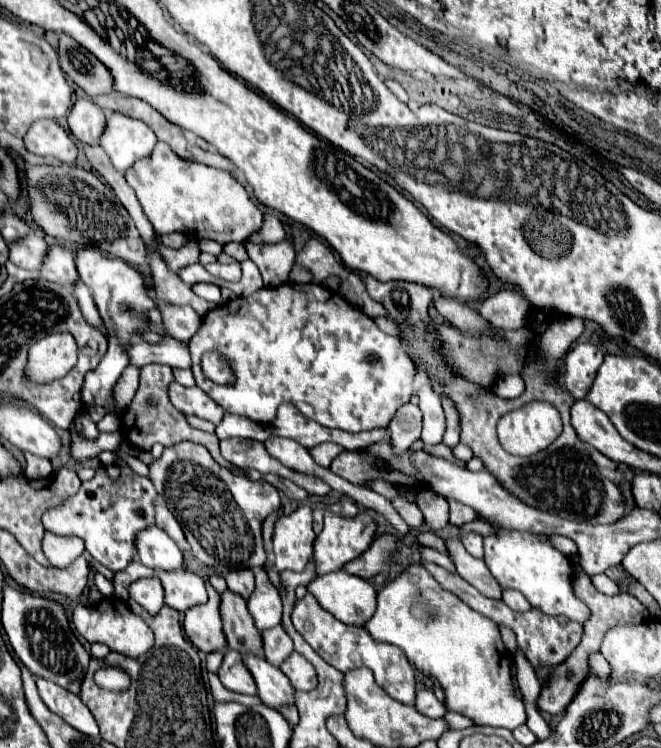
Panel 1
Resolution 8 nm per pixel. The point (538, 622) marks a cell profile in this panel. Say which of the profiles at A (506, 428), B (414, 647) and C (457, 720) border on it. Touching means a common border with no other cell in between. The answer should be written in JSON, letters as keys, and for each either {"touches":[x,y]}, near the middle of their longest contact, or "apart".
{"A":"apart","B":{"touches":[458,596]},"C":"apart"}

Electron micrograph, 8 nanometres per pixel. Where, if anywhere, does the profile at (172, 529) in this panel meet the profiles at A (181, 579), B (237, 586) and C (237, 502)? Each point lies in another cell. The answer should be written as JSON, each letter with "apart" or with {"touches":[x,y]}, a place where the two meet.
{"A":"apart","B":"apart","C":{"touches":[176,521]}}

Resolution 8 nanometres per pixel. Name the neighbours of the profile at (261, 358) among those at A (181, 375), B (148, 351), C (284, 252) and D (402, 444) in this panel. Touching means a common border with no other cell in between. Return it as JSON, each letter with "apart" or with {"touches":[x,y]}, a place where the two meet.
{"A":{"touches":[193,376]},"B":{"touches":[190,354]},"C":{"touches":[276,285]},"D":{"touches":[395,412]}}

